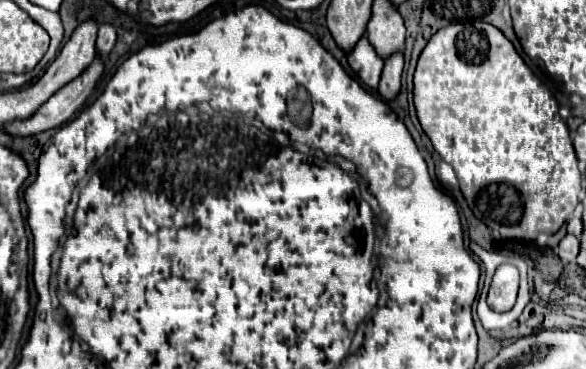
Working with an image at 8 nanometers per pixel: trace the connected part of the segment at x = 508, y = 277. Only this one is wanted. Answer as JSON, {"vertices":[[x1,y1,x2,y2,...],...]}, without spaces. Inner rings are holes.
{"vertices":[[501,264,495,270,489,296,487,296,487,304,495,312,507,312,515,304,517,290,519,290,519,270,511,264]]}

